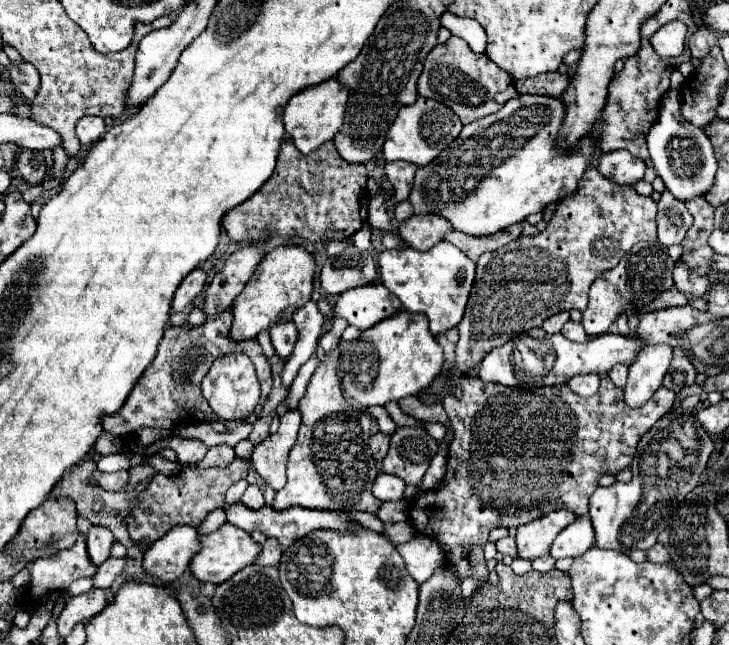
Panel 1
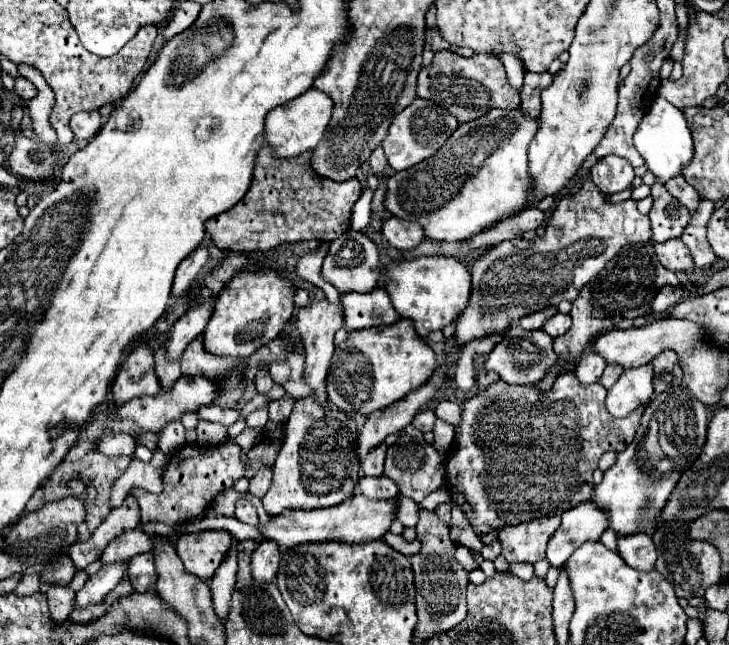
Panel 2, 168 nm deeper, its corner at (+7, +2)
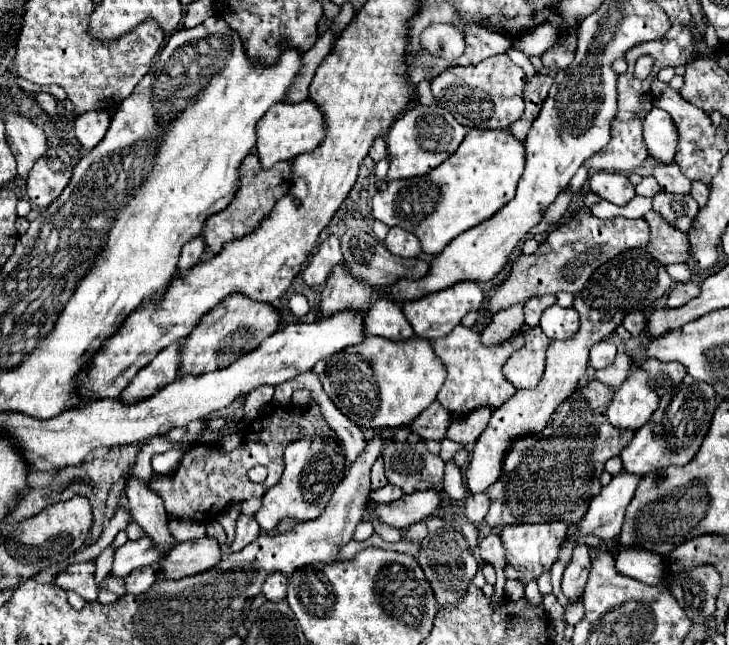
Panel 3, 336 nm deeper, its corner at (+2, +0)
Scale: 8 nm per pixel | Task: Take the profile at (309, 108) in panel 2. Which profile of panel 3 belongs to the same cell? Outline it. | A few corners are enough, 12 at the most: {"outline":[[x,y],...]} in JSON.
{"outline":[[312,100],[258,120],[262,168],[314,150],[326,134]]}

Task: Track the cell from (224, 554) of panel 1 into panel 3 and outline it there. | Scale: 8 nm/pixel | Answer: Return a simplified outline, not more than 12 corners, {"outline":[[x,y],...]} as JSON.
{"outline":[[214,538],[180,542],[158,562],[158,574],[178,580],[220,562]]}

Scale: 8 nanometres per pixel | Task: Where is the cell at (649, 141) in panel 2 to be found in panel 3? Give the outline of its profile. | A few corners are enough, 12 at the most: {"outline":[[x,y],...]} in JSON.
{"outline":[[656,106],[646,114],[644,142],[658,162],[674,162],[678,132]]}

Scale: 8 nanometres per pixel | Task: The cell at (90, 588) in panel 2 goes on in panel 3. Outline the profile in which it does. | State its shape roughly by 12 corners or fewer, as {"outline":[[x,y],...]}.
{"outline":[[142,536],[116,550],[112,576],[158,564],[154,542]]}

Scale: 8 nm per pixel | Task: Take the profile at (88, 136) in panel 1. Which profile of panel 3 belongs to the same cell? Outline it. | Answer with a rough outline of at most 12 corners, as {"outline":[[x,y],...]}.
{"outline":[[90,110],[74,122],[78,142],[92,150],[104,138],[110,114]]}

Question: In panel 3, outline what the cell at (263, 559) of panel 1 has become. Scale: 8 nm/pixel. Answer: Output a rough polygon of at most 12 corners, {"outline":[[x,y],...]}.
{"outline":[[280,572],[266,578],[262,594],[272,602],[286,598],[288,578]]}

